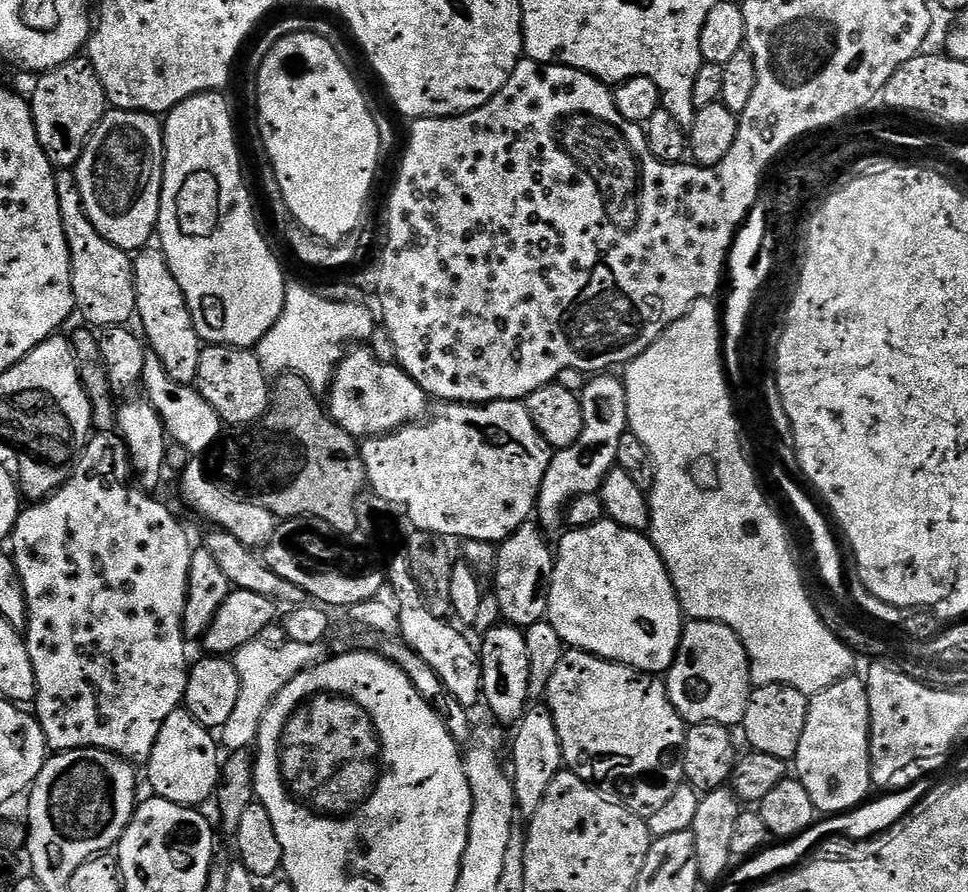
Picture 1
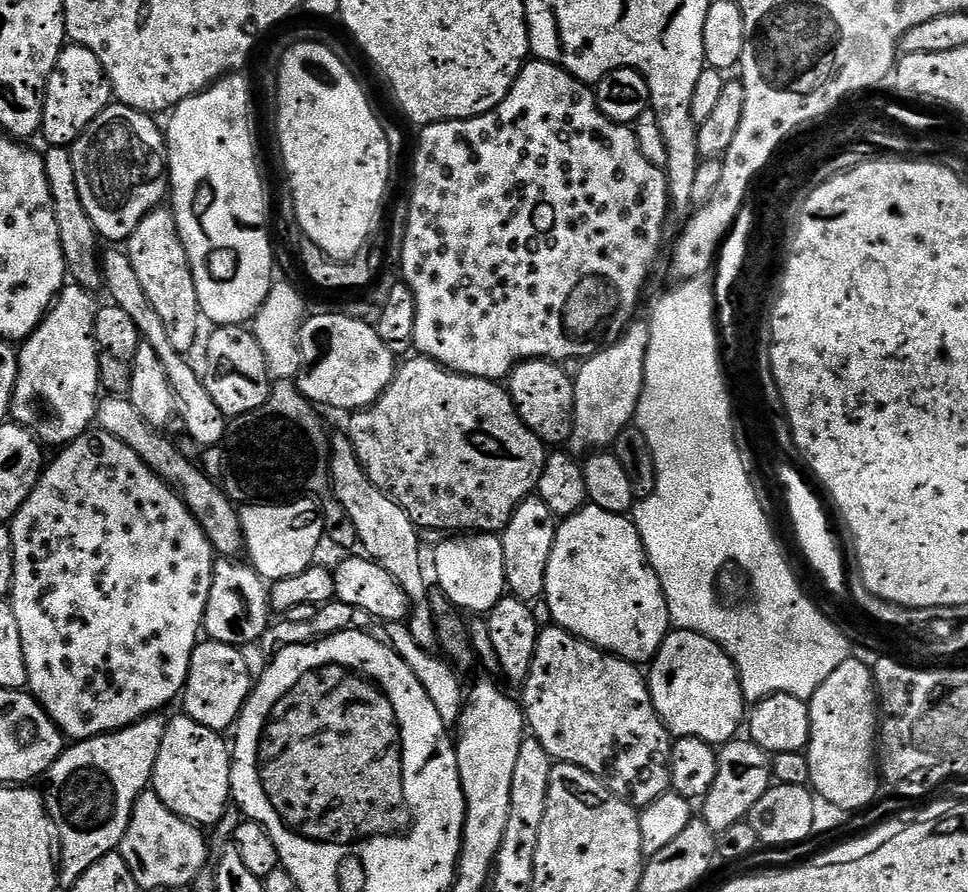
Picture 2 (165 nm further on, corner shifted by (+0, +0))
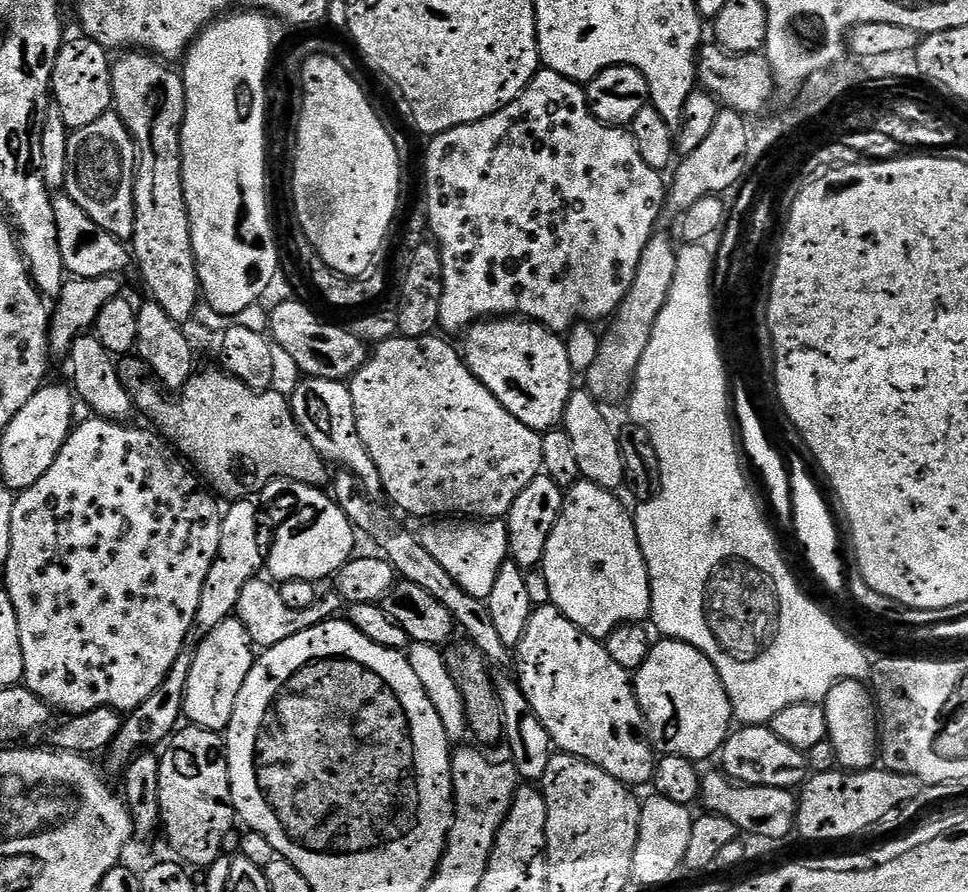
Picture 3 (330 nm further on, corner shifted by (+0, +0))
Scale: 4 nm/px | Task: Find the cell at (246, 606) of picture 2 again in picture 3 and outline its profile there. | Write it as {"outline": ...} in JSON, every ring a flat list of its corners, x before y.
{"outline":[[257,578,246,582,246,586,242,589,242,596,238,598,236,603,234,616,235,619,242,622,242,626,246,626,248,636,252,639,253,645,266,649,272,648,286,638,294,638,294,634,298,634,302,630,310,630,324,620,339,617,345,604,346,601,339,592,329,590,325,596,323,593,317,599,314,606,310,606,306,610,294,610,291,606,286,606,286,602,282,602,280,589,271,579]]}

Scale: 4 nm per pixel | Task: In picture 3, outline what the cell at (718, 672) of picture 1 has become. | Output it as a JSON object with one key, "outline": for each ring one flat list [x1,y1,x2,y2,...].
{"outline":[[660,638,651,645,647,658,634,672,634,687,644,719,648,722,648,730,653,749,666,756,685,756,687,760,701,762,707,756,715,757,724,747,734,728,732,703,726,694,726,686,722,686,722,678,718,670,714,670,714,662,706,658,702,650,690,646,681,640]]}

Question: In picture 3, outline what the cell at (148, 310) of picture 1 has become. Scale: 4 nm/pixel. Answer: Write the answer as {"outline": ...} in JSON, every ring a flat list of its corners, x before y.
{"outline":[[128,50,117,56,120,57,115,57,112,66,112,102,116,115,122,118,122,122,127,126,128,132,132,136,132,140,136,143,137,155,136,170,132,182,132,193,134,194,134,202,136,203,136,221,134,222,134,230,132,231,132,239,130,241,130,252,134,257,134,264,137,264,137,266,140,267,141,278,148,283,148,288,152,291,151,299,158,306,162,306,162,310,166,310,166,314,170,314,170,318,174,323,184,326,187,325,187,320,191,321,193,317,195,317,196,305,201,303,202,300,200,275,196,273,196,259,192,253,190,218,188,217,188,207,186,206,186,198,184,197,184,183,182,182,182,142,180,141,180,131,184,125,184,111,186,110,184,78,177,69,176,72,172,69,175,67,169,66,165,61,143,50]]}

